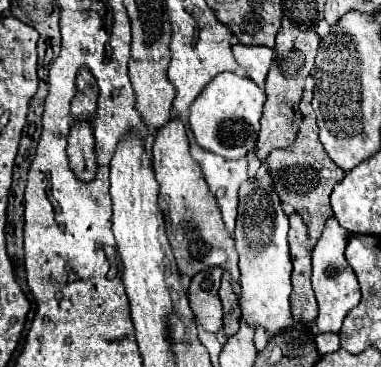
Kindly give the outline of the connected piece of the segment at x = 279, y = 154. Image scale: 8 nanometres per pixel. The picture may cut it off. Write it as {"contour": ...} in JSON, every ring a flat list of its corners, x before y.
{"contour":[[311,91,303,93,301,105,299,105,299,109,303,113,303,121,299,125,295,141,285,149,275,149,267,157,267,161,269,161,269,173,275,181,275,191,279,193,281,201,291,203,295,207,295,211,301,213,303,221,307,223,309,237,319,239,325,221,333,215,329,195,331,195,335,183,339,183,345,177,345,171,339,169,329,159,329,155,325,153,325,149,317,137,317,123,315,123,315,113,311,107,311,97,313,97]]}

